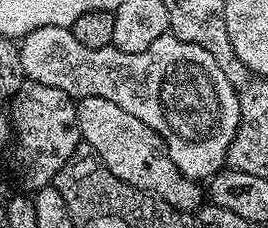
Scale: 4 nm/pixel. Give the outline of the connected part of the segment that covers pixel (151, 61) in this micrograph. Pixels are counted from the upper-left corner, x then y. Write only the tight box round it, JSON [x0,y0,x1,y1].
[20,27,242,181]

